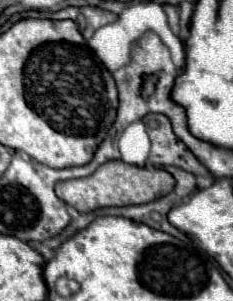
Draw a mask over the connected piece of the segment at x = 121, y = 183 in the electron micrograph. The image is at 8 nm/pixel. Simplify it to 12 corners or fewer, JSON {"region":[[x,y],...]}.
{"region":[[108,161],[90,177],[58,183],[64,203],[150,203],[176,179],[160,167]]}

